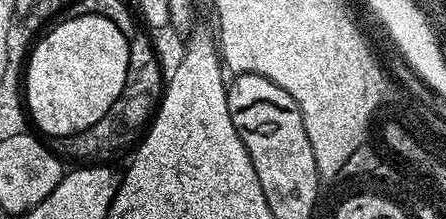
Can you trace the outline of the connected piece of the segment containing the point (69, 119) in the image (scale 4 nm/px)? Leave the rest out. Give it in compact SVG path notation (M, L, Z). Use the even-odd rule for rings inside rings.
M104 16L66 19L60 19L54 25L56 28L51 33L48 31L42 37L44 40L30 49L25 64L26 111L32 121L35 119L38 131L51 136L71 136L86 128L94 129L127 84L129 46L125 34Z

